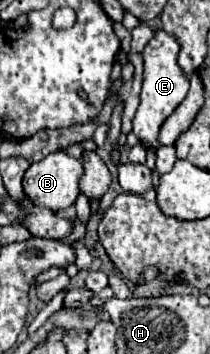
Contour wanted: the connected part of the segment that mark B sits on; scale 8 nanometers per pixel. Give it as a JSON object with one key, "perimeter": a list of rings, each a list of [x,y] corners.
{"perimeter":[[[52,152],[46,158],[42,158],[40,162],[30,164],[30,168],[24,174],[22,186],[24,186],[24,194],[30,198],[30,202],[34,206],[58,212],[58,210],[64,210],[74,204],[76,196],[80,194],[80,188],[78,188],[80,176],[82,176],[82,164],[76,158],[72,158],[64,152]]]}

